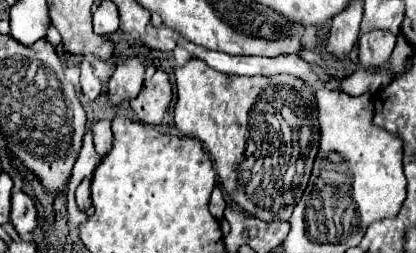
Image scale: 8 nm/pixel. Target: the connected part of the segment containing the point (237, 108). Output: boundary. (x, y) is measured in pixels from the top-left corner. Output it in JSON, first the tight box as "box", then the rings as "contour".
{"box":[175,58,319,220],"contour":[[[191,58],[185,66],[175,68],[175,126],[205,146],[221,178],[227,196],[247,214],[261,220],[287,220],[301,200],[311,176],[313,160],[319,152],[319,122],[315,116],[315,90],[303,80],[277,76],[227,76],[209,68],[203,60]]]}

